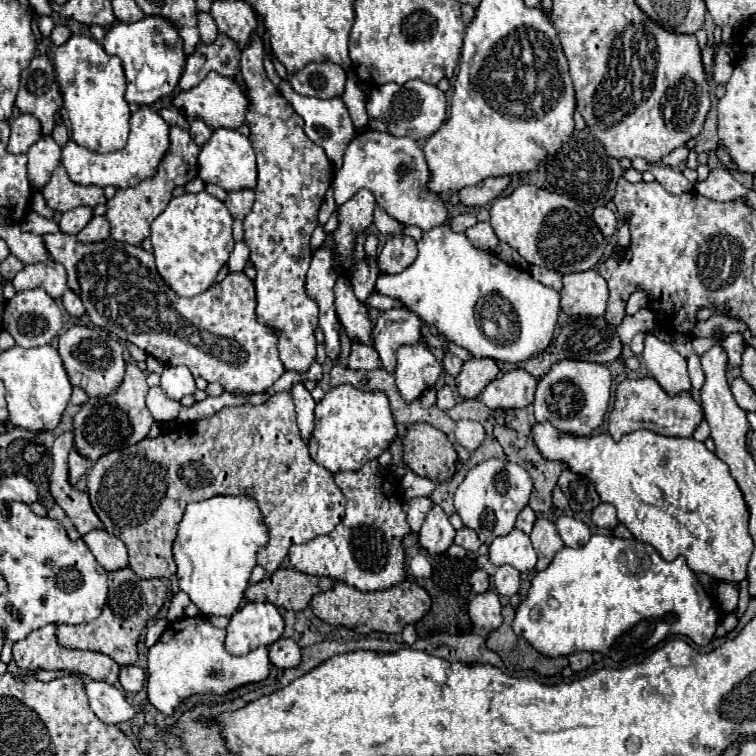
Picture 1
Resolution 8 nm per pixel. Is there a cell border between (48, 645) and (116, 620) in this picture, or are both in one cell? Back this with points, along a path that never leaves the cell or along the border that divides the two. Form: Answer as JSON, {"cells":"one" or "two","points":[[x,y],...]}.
{"cells":"two","points":[[57,625],[57,639],[62,646],[76,650],[102,652],[102,654],[110,656],[121,667]]}

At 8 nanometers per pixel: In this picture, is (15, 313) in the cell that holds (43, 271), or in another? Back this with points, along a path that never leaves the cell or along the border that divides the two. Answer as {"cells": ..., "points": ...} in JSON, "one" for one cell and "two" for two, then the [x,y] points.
{"cells":"two","points":[[17,293],[25,292],[26,290],[33,290],[34,288],[43,288],[53,299],[55,299]]}

